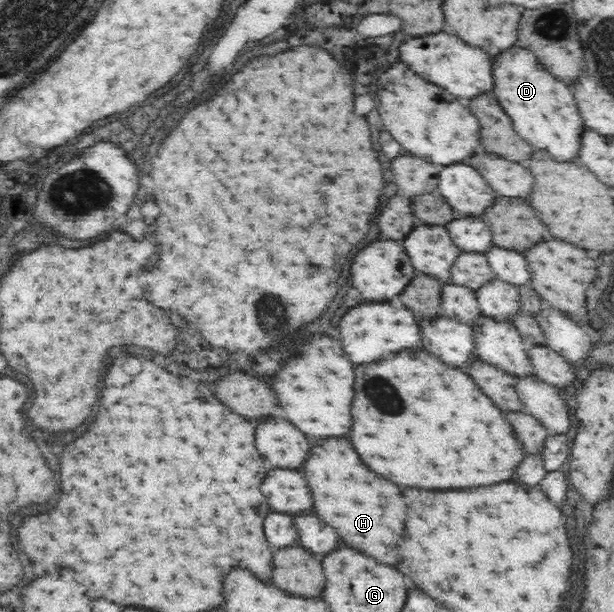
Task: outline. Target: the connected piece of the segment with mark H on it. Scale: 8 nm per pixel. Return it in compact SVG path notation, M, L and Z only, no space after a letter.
M343 438L317 440L311 450L311 458L305 464L305 476L311 484L315 510L323 522L333 526L339 536L353 548L373 556L385 564L397 564L393 558L393 546L399 546L399 540L405 534L405 522L409 518L409 508L403 500L399 486L379 478L369 470L353 444Z

